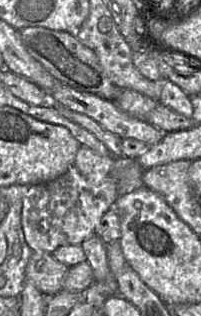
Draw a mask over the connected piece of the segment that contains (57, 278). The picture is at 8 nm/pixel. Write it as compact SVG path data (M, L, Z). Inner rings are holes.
M33 251L25 270L26 280L33 283L46 297L51 297L63 290L68 269L52 253Z

